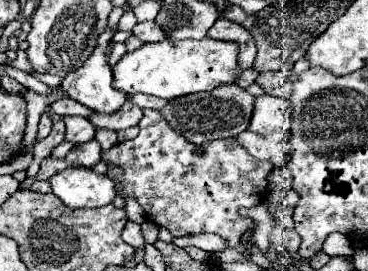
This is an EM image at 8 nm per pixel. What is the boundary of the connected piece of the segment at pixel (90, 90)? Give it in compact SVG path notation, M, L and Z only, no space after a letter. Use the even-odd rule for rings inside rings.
M106 27L104 33L100 33L98 37L96 51L84 61L84 65L76 73L70 73L68 77L64 77L60 85L68 93L68 97L100 113L118 111L120 105L128 99L124 91L114 89L112 77L110 77L110 65L104 55L112 35L114 35L114 29Z

